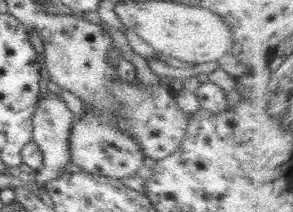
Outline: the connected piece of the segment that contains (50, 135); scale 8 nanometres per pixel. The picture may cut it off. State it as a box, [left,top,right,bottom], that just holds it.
[32,92,75,182]

